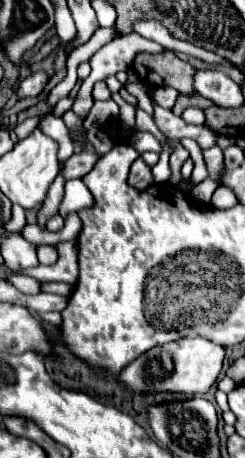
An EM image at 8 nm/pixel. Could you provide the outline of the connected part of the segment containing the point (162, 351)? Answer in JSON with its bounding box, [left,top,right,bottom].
[121,338,225,396]

